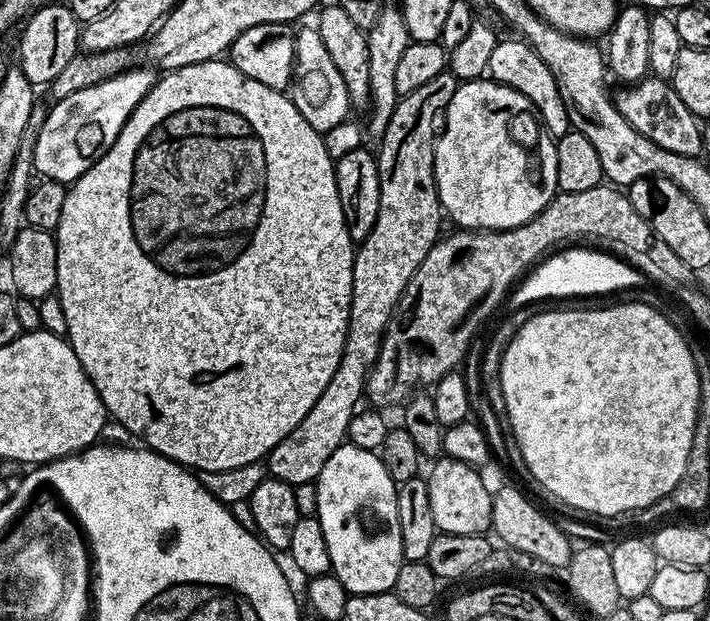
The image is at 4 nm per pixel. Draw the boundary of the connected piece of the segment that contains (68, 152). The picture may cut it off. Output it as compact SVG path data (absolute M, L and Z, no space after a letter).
M151 67L135 68L117 73L117 76L90 86L86 90L78 90L66 98L55 101L49 107L48 117L34 146L33 166L45 180L57 180L59 184L68 186L77 180L118 138L122 126L130 118L130 114L142 102L142 98L152 89L154 83Z

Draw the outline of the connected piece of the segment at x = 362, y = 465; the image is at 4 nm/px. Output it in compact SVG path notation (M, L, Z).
M347 442L330 454L322 474L315 480L318 494L316 519L322 522L322 534L326 534L326 546L330 549L331 575L342 582L342 586L353 596L369 596L375 592L386 592L394 586L398 570L406 563L402 554L402 526L398 526L398 498L396 481L386 474L379 455L362 450Z

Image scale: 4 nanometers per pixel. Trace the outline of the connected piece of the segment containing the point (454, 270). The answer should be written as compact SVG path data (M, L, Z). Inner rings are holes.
M601 182L590 190L557 191L555 195L537 216L522 226L452 230L456 232L436 241L414 278L410 278L388 320L376 365L368 372L366 400L372 403L369 405L399 405L407 401L414 390L434 386L447 372L457 371L461 367L460 359L467 354L484 319L506 300L517 281L563 240L572 240L575 236L609 240L625 248L633 261L640 260L636 261L638 267L649 281L661 280L675 286L693 283L694 270L656 236L646 218L634 210L627 191Z

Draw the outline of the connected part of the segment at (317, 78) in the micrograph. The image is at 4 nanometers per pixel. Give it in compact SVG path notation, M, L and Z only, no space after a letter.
M315 26L297 27L295 34L290 99L298 114L302 114L302 118L306 118L306 122L310 122L310 126L314 126L316 132L323 134L334 130L334 126L345 123L349 119L348 111L353 111L354 105L346 94L346 82L342 82L342 70L334 66L319 30Z

